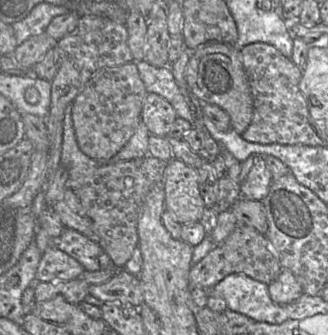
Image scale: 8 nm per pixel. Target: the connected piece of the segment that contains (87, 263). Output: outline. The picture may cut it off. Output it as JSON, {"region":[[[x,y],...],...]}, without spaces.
{"region":[[[65,228],[62,234],[53,239],[53,246],[77,260],[85,271],[99,271],[99,256],[104,252],[98,242],[77,231]]]}

